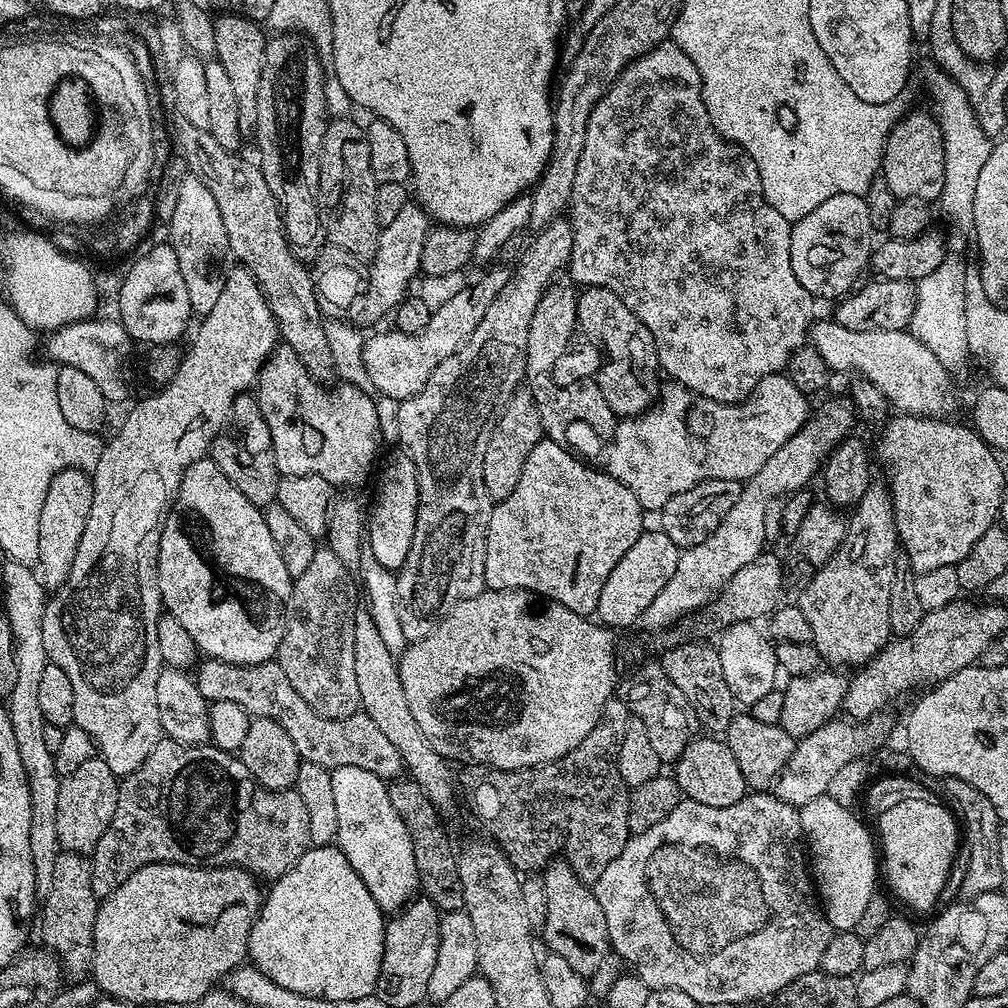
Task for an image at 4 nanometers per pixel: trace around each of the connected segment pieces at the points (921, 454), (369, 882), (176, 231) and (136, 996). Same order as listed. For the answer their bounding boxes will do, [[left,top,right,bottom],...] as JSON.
[[874,414,1006,574],[331,766,420,914],[166,174,230,318],[91,864,265,1006]]

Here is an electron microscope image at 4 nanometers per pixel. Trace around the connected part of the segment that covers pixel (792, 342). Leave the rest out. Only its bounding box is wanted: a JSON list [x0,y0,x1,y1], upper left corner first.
[566,42,814,404]

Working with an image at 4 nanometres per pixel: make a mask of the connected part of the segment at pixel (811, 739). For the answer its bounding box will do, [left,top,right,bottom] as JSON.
[774,718,888,809]

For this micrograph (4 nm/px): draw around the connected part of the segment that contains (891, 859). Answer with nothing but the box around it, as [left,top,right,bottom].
[878,798,962,912]

